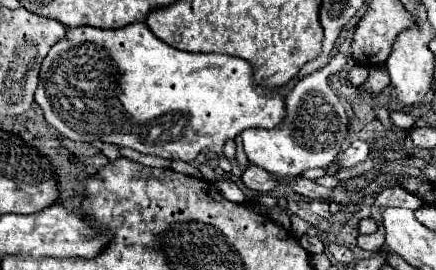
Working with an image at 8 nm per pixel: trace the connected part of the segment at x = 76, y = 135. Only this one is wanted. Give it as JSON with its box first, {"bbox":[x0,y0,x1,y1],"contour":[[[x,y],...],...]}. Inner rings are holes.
{"bbox":[35,22,285,162],"contour":[[[135,22],[129,24],[125,28],[119,30],[99,30],[99,28],[91,28],[91,26],[79,26],[79,28],[69,28],[65,38],[59,40],[47,54],[47,58],[41,64],[39,70],[39,86],[35,90],[35,102],[41,106],[45,120],[57,128],[65,138],[73,140],[73,142],[107,142],[107,144],[115,144],[115,146],[125,146],[125,148],[133,148],[137,152],[143,154],[155,154],[167,160],[183,160],[183,162],[191,162],[197,158],[197,154],[207,148],[215,154],[223,152],[223,144],[229,138],[235,138],[239,132],[247,130],[247,128],[275,128],[283,122],[285,116],[285,102],[283,98],[275,92],[275,90],[267,90],[261,86],[255,86],[253,82],[253,72],[251,66],[247,64],[247,60],[235,58],[235,56],[227,56],[227,54],[193,54],[193,52],[181,52],[171,48],[169,44],[161,42],[157,36],[153,36],[153,32],[143,24],[143,22]]]}

